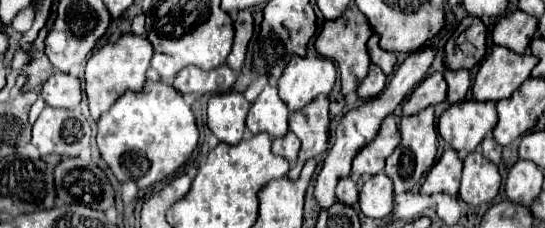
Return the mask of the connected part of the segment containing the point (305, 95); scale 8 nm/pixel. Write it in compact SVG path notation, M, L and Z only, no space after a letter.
M293 56L283 70L277 90L291 112L305 108L319 94L329 96L337 80L335 64L323 56Z

